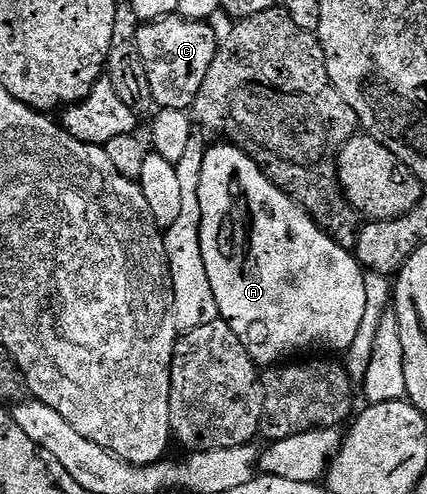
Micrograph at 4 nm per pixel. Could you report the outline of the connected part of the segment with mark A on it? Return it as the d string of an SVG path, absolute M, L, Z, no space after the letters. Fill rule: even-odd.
M219 141L216 147L211 147L201 156L201 173L199 174L199 200L201 201L201 253L205 257L205 273L209 273L209 285L213 285L213 297L219 306L219 318L223 319L237 333L241 345L253 357L256 365L263 369L270 369L292 357L299 357L302 351L311 353L346 353L353 345L361 321L365 316L365 271L360 266L356 256L348 248L337 245L327 236L325 231L315 224L315 220L301 204L288 197L277 185L273 185L266 173L251 160L239 147L232 143Z

